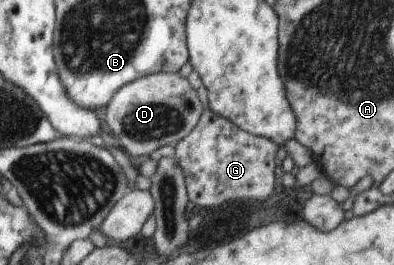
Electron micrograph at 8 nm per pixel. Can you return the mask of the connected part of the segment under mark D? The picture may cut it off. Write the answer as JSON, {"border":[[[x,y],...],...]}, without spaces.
{"border":[[[156,72],[124,84],[119,91],[116,91],[116,94],[109,99],[106,117],[103,120],[114,135],[117,147],[129,156],[141,157],[141,154],[151,154],[157,148],[173,147],[179,143],[196,126],[200,115],[210,109],[209,104],[205,104],[205,100],[201,100],[201,92],[197,92],[197,88],[193,88],[193,84],[189,84],[189,80],[185,76],[180,76],[178,73]]]}

